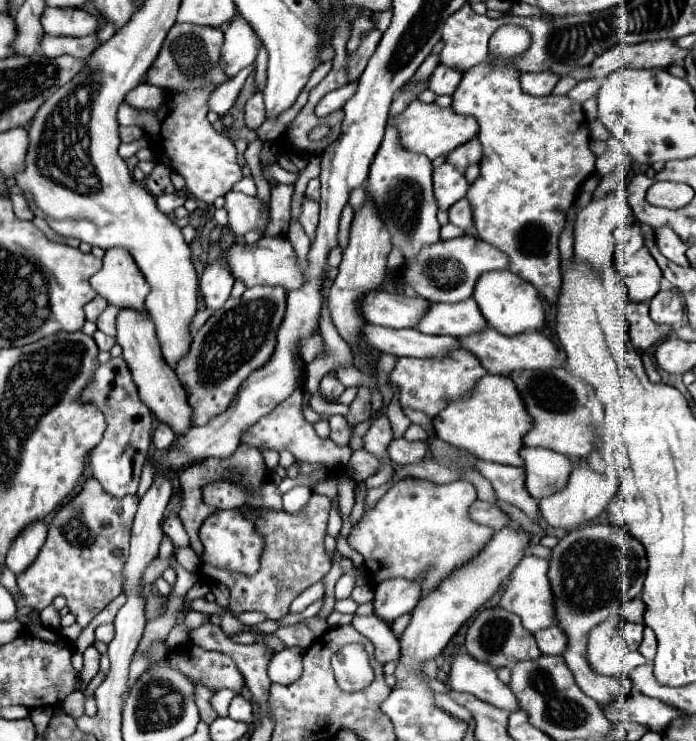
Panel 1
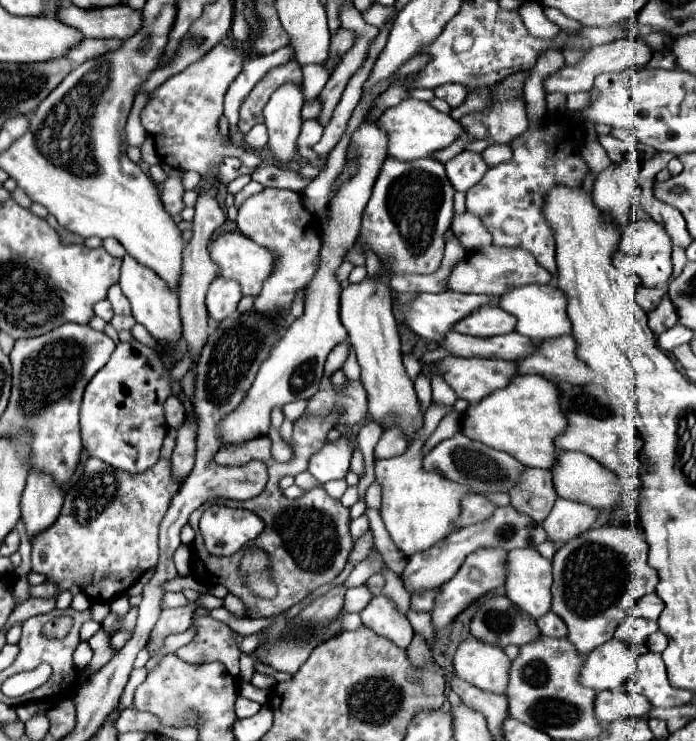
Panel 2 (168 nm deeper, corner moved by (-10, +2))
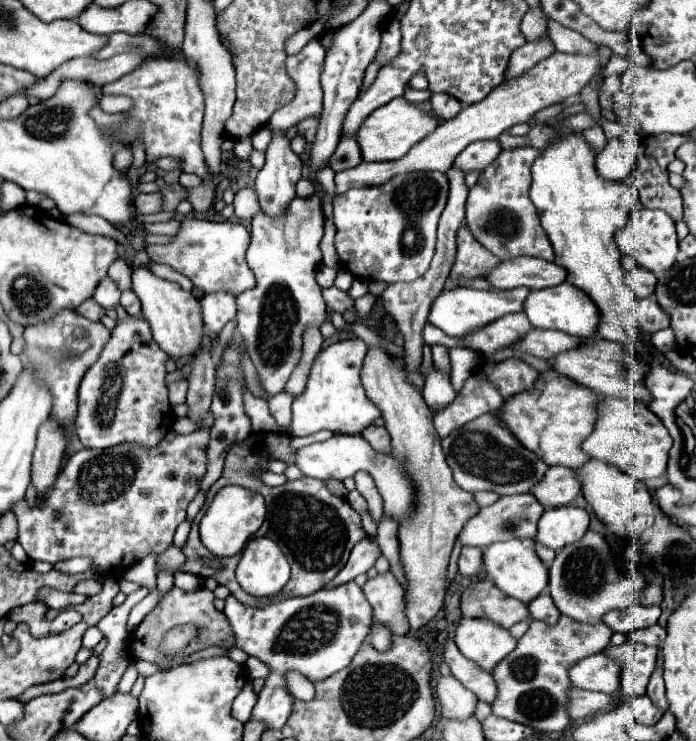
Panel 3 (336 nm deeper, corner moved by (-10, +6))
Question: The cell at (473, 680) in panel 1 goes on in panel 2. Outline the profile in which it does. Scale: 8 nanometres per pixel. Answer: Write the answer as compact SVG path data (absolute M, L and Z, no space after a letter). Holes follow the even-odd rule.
M469 634L469 638L459 644L453 664L459 678L479 686L481 690L505 694L511 660L503 648L479 642Z

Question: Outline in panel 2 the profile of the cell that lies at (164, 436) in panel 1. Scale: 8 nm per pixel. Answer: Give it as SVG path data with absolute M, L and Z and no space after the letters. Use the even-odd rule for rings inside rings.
M169 396L165 402L165 420L171 428L179 428L185 420L185 406L177 396Z

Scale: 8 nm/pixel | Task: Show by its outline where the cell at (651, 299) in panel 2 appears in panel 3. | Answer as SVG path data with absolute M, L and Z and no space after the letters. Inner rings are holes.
M635 266L631 272L625 274L625 284L637 294L639 300L653 296L657 278L649 270L641 270L641 266Z

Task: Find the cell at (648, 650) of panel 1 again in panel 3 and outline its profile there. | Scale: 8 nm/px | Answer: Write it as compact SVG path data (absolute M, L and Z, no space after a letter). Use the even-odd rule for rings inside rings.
M655 624L655 626L651 626L651 628L635 630L635 632L631 632L631 634L629 634L629 640L659 646L659 644L665 640L665 628L663 628L663 626L659 626L659 624Z

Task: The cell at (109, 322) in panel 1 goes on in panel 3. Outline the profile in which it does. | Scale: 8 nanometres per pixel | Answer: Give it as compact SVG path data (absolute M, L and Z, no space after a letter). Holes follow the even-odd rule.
M117 260L111 268L109 268L109 274L107 274L121 292L125 290L131 290L131 266L125 262L125 260Z

